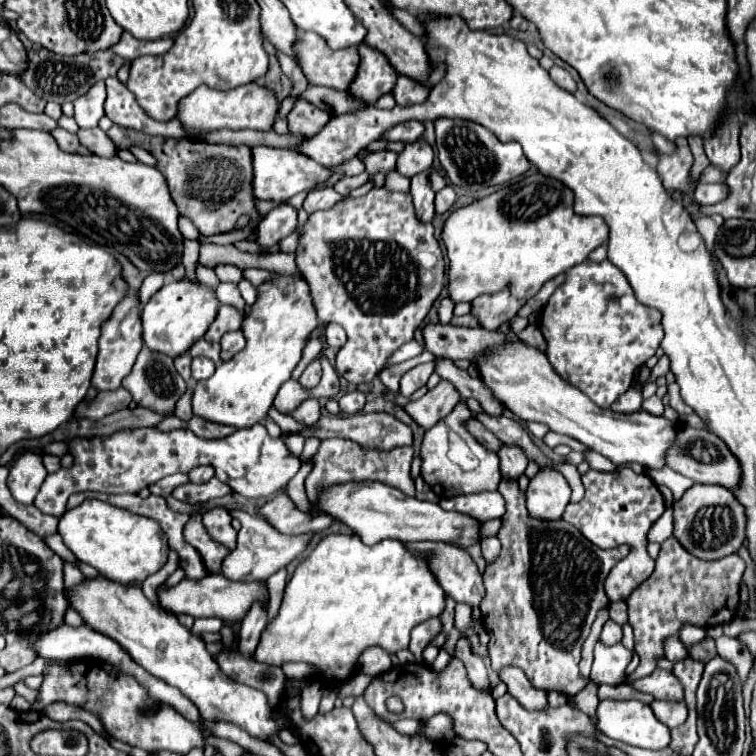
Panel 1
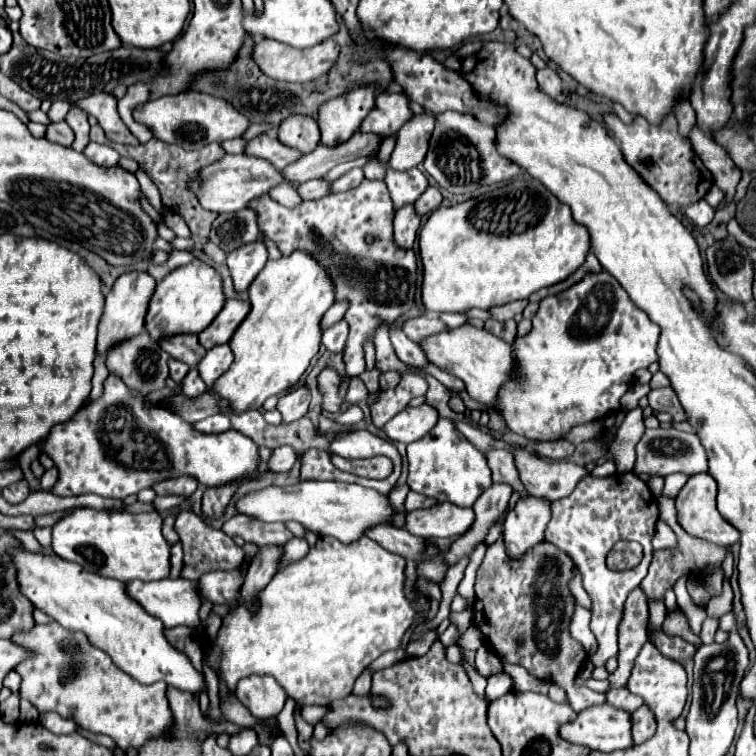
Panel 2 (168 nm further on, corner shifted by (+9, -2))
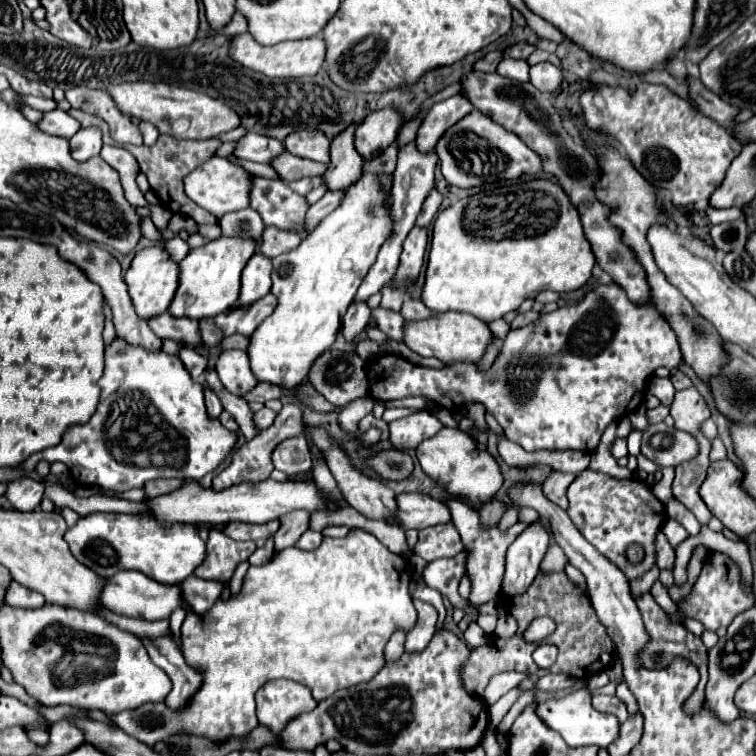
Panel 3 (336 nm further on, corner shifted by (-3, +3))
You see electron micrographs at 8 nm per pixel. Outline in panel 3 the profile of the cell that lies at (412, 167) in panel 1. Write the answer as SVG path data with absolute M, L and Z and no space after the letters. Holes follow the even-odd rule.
M454 95L450 99L444 99L440 103L434 103L428 111L424 123L418 129L416 143L420 143L420 151L430 151L438 143L438 139L444 135L448 127L458 123L464 115L472 111L472 103L464 95Z

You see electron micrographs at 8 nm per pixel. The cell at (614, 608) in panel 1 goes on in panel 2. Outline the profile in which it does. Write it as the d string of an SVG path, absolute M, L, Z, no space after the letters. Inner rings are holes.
M636 588L624 604L622 622L618 628L618 646L620 646L618 670L608 678L610 688L626 686L634 660L636 660L638 652L642 650L642 646L648 642L646 622L648 622L648 604L646 604L640 588Z

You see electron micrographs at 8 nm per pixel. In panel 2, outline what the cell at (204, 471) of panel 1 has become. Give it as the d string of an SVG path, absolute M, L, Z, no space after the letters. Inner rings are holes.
M178 476L170 480L162 480L160 484L152 486L156 494L180 494L180 496L190 496L198 488L198 480L192 476Z

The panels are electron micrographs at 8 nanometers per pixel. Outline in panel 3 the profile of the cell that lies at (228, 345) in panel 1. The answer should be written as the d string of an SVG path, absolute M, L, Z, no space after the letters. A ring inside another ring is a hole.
M222 351L216 361L216 371L220 375L222 385L238 397L244 397L258 383L258 379L250 371L246 351Z

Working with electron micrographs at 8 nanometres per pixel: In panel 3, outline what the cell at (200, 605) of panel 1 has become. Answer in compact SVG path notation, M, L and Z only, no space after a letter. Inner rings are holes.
M118 571L112 575L102 591L100 591L100 603L112 613L126 615L126 617L140 617L146 621L160 621L168 619L170 613L182 605L180 587L164 587L162 583L156 583L154 579L148 579L146 575L140 575L140 571Z

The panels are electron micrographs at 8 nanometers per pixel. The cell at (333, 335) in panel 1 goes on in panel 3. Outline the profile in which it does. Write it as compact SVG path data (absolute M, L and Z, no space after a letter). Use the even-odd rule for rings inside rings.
M352 301L344 315L344 327L342 327L344 337L352 343L364 331L368 321L370 321L370 307L366 305L366 301Z

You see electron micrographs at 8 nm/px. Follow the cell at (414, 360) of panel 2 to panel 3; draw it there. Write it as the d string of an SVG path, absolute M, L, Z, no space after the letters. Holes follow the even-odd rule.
M384 307L372 309L372 315L376 319L378 328L386 333L390 339L402 341L402 327L404 327L404 317L400 313L388 311Z

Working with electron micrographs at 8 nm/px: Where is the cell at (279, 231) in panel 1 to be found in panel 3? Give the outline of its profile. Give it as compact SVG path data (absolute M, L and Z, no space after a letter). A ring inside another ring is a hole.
M256 253L242 271L242 287L240 297L236 301L238 307L248 307L270 293L270 273L272 261L266 259L262 253Z

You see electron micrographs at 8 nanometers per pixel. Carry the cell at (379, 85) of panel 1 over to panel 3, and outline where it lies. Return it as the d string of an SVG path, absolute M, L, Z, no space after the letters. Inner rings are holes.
M350 127L348 131L342 131L340 135L336 135L336 139L332 139L330 165L322 175L322 181L328 191L346 189L362 175L362 159L360 155L356 155L356 147L352 143L354 129L356 127Z

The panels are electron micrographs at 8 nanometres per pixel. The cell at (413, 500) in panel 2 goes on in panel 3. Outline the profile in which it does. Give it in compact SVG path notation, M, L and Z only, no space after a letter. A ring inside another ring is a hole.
M448 501L448 507L450 507L450 513L452 513L452 521L456 523L456 529L460 531L460 537L462 537L462 543L464 543L464 551L466 551L466 575L468 575L470 585L472 585L470 601L472 601L474 605L492 601L492 599L496 599L498 593L500 593L500 575L504 573L504 551L508 549L508 545L510 545L528 525L516 523L516 525L512 525L506 533L500 531L498 527L486 529L486 527L482 525L482 521L480 521L478 511L470 509L468 505L458 503L458 501Z

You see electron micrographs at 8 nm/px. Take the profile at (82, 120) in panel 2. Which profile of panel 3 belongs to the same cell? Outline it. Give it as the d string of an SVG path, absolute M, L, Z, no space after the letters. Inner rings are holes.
M96 127L82 129L70 139L72 159L76 161L86 161L90 157L100 155L100 149L102 149L102 133Z

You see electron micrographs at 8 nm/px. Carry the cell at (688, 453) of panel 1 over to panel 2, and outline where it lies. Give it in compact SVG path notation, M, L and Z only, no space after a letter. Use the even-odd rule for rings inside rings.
M656 428L646 430L642 440L636 444L636 474L652 474L652 476L668 476L672 472L682 472L688 476L708 472L706 450L696 434L672 430L672 428Z

